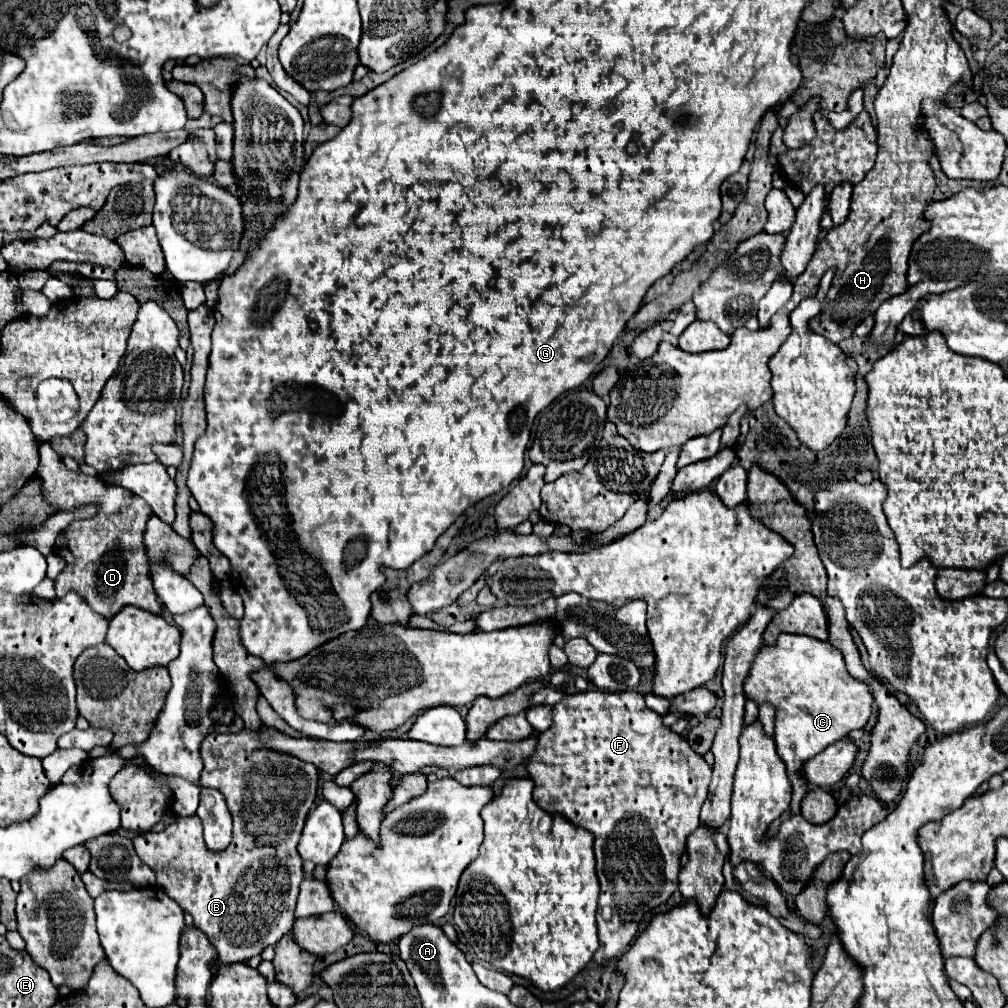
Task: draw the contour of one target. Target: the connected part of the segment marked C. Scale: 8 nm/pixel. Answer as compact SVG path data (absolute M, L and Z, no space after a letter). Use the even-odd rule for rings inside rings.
M780 634L774 646L762 646L760 654L756 656L752 664L752 672L748 680L744 682L744 692L748 698L752 698L756 704L772 704L776 708L776 722L774 722L774 742L778 748L778 756L784 760L788 768L788 778L792 782L792 806L790 814L800 814L800 800L804 798L804 792L808 790L808 782L804 782L804 776L800 774L802 764L822 752L826 746L834 744L836 740L842 740L858 726L866 726L872 716L872 702L874 696L870 692L870 686L852 678L846 670L842 652L834 648L830 642L822 642L810 636L800 634Z

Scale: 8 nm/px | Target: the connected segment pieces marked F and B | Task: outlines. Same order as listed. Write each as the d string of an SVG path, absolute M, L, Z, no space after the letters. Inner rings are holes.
M602 690L580 692L580 694L566 696L564 700L560 700L552 708L552 714L554 714L552 728L538 734L538 744L536 744L536 750L526 764L526 770L528 770L528 778L534 782L534 794L532 796L534 796L536 804L540 808L544 808L544 812L558 814L558 816L566 818L568 822L572 822L574 826L584 828L584 830L594 834L596 874L598 874L598 880L600 880L600 900L598 900L598 912L596 912L600 948L594 956L594 962L606 964L610 960L618 960L618 956L622 956L632 946L632 942L640 934L640 922L644 920L644 916L648 912L652 912L654 908L658 908L660 904L664 904L678 890L680 856L686 850L686 838L700 826L700 808L702 808L704 800L708 798L708 784L710 784L710 778L712 778L712 770L706 764L706 760L700 754L696 754L684 738L680 738L678 734L674 734L670 728L666 728L662 724L662 716L646 706L644 696L640 692L634 692L634 690L632 692L602 692Z
M240 730L238 734L216 734L210 732L202 744L204 770L200 774L200 786L212 786L224 794L226 806L234 820L234 838L224 852L208 852L202 840L202 828L196 816L180 818L166 826L162 832L146 832L134 838L136 854L146 862L154 874L156 884L168 892L192 918L194 926L202 930L210 944L216 948L216 958L210 966L212 978L222 966L246 962L252 956L262 954L266 946L274 946L284 934L292 930L294 908L298 898L298 886L302 880L302 858L296 850L306 816L314 806L318 792L320 770L290 754L278 754L262 748L262 740L252 730Z

